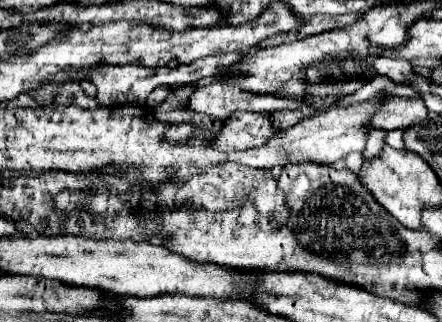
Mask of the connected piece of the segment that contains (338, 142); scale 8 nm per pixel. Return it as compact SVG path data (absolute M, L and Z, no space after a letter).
M367 100L355 106L345 106L345 108L333 108L321 114L315 114L311 118L305 118L297 126L289 130L281 130L267 144L249 150L241 154L237 160L239 164L251 166L251 168L261 168L261 170L273 170L273 168L283 168L287 164L303 164L303 162L315 162L315 164L325 164L331 166L339 160L343 160L349 152L363 152L365 150L365 140L367 140L367 120L379 110L379 100Z

